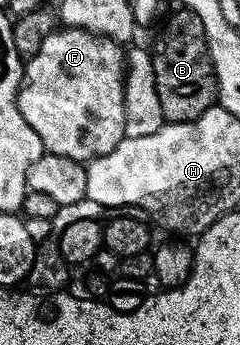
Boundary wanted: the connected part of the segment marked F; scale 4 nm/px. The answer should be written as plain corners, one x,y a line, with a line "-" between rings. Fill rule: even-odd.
55,29
36,56
25,59
22,86
18,89
18,107
32,124
43,147
56,156
68,156
80,163
104,156
126,137
124,132
124,84
126,83
126,55
123,47
111,38
101,38
87,30

